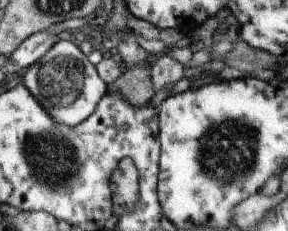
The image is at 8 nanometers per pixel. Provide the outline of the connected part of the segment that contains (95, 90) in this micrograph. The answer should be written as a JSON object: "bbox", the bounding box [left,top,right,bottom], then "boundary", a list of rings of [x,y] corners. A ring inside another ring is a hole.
{"bbox":[22,41,108,127],"boundary":[[[59,41],[50,47],[40,59],[32,63],[22,75],[24,86],[52,117],[55,123],[76,127],[85,121],[98,107],[107,93],[108,85],[96,72],[96,67],[72,41]]]}

